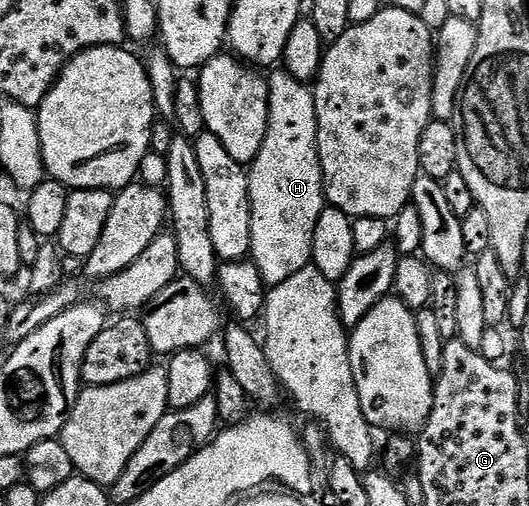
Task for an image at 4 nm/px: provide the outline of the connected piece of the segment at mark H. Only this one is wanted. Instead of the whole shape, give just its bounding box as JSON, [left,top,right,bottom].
[248,70,326,289]

